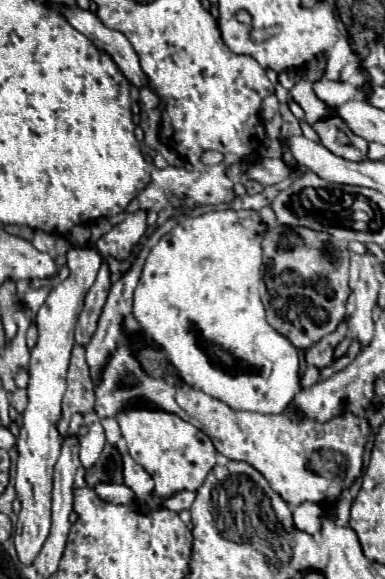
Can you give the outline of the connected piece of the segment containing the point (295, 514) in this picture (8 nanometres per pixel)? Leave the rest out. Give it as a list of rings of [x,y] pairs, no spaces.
[[[299,504],[291,510],[291,518],[297,530],[315,536],[321,524],[321,504]]]

